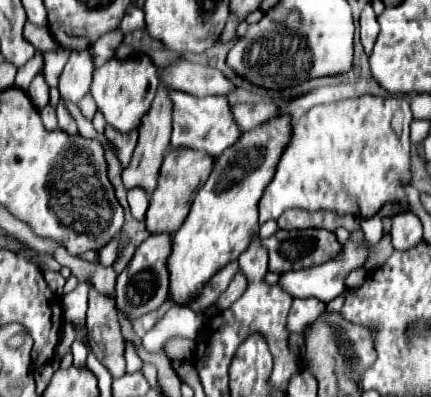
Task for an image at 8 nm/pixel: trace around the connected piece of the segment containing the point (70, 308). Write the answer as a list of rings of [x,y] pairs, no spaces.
[[[79,283],[75,291],[63,297],[63,315],[67,321],[77,323],[83,333],[85,333],[85,343],[87,343],[87,329],[85,329],[85,311],[87,311],[87,295],[89,295],[89,285]]]

